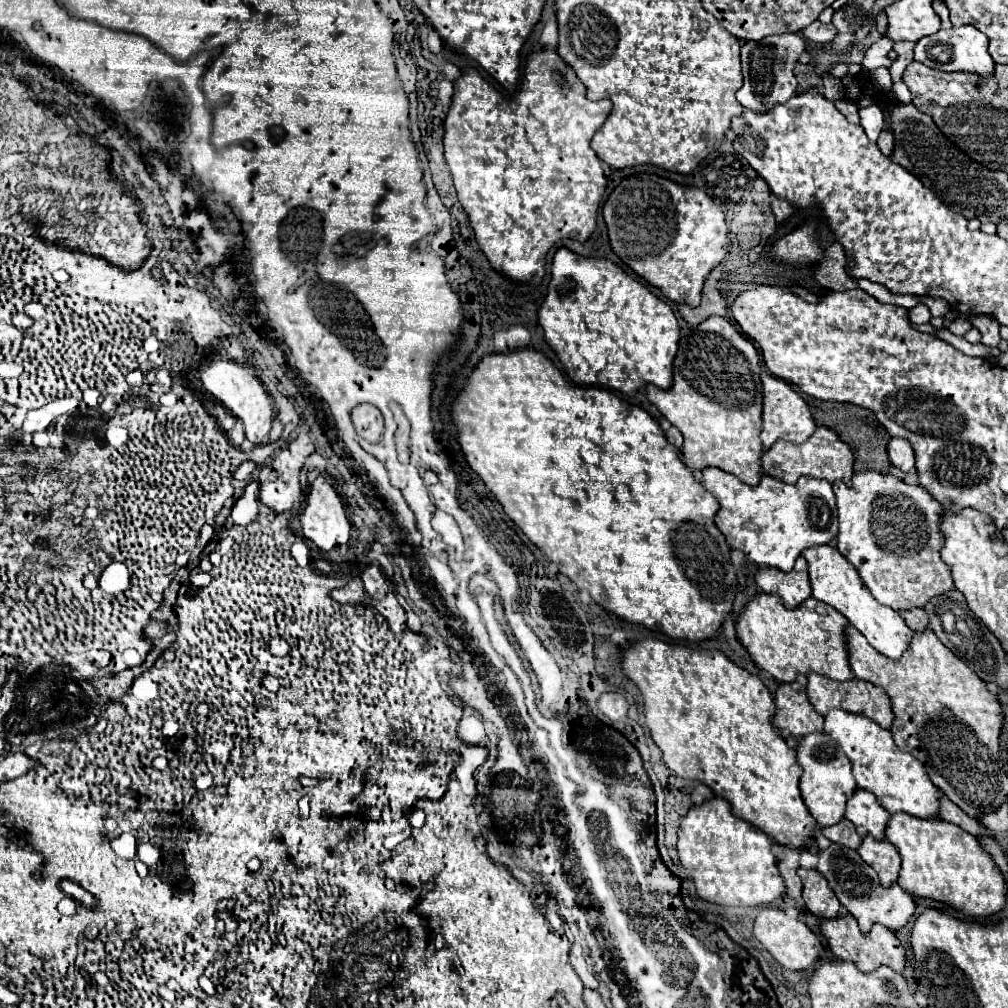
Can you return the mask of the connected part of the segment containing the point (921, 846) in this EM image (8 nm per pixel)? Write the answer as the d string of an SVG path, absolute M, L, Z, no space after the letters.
M896 813L886 827L886 839L896 845L902 857L898 885L906 893L940 901L970 917L990 917L1004 909L1006 893L1002 873L980 843L976 843L976 837L958 825Z

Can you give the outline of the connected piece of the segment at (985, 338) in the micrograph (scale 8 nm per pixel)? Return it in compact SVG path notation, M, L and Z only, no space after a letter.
M972 315L968 317L972 327L976 327L982 335L982 343L996 347L1000 343L1000 325L996 323L996 319L988 317L988 315Z

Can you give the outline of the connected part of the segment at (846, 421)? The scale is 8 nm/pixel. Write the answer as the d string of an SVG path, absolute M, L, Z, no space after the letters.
M840 403L840 411L816 411L814 409L814 419L816 425L824 425L832 431L836 431L840 435L840 439L844 439L848 443L848 447L854 451L854 471L880 471L880 473L890 473L890 459L886 453L886 445L890 441L888 431L874 421L874 415L858 405L846 405Z

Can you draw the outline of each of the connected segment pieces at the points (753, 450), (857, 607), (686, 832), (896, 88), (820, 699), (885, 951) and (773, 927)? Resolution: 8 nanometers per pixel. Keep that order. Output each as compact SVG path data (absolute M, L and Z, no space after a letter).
M710 317L680 339L680 349L674 359L674 385L664 391L654 385L646 387L646 397L658 411L682 433L684 437L684 465L690 469L718 467L726 473L740 477L746 485L758 485L762 471L762 381L760 381L760 359L754 343L746 339L730 319Z
M830 545L810 547L802 553L808 561L810 571L810 585L812 585L812 597L832 605L836 611L840 611L866 639L868 643L888 659L900 659L902 653L908 649L908 643L912 641L912 631L906 627L904 619L890 607L884 607L878 603L868 587L862 583L858 571Z
M714 797L704 801L702 805L694 805L688 815L682 819L678 829L678 859L682 867L688 871L696 885L696 895L704 901L716 905L742 905L742 907L756 907L768 905L784 893L784 881L778 873L776 859L772 855L772 841L766 833L756 829L754 825L738 819L732 815L732 807L726 799Z
M903 81L893 83L891 91L901 103L908 104L911 102L911 93Z
M808 673L808 699L820 715L828 715L828 711L832 711L832 709L844 709L844 711L850 711L856 715L864 715L864 717L872 719L874 723L878 723L880 727L886 727L886 729L890 729L892 721L894 721L894 713L892 713L888 695L880 687L874 687L872 683L866 683L860 679L832 681L824 675Z
M842 915L842 917L836 917L836 919L822 919L822 933L828 939L828 945L830 945L832 953L840 961L852 961L864 973L872 973L880 965L888 965L898 973L904 971L906 951L904 951L902 943L898 941L898 937L892 931L888 931L884 925L876 923L870 933L862 933L852 915Z
M766 907L766 909L762 909L756 915L756 921L754 921L754 937L770 951L770 955L784 969L790 969L790 971L804 971L804 969L808 969L816 961L816 957L818 957L818 953L822 949L820 939L806 927L804 921L790 919L784 911L780 911L776 907Z

